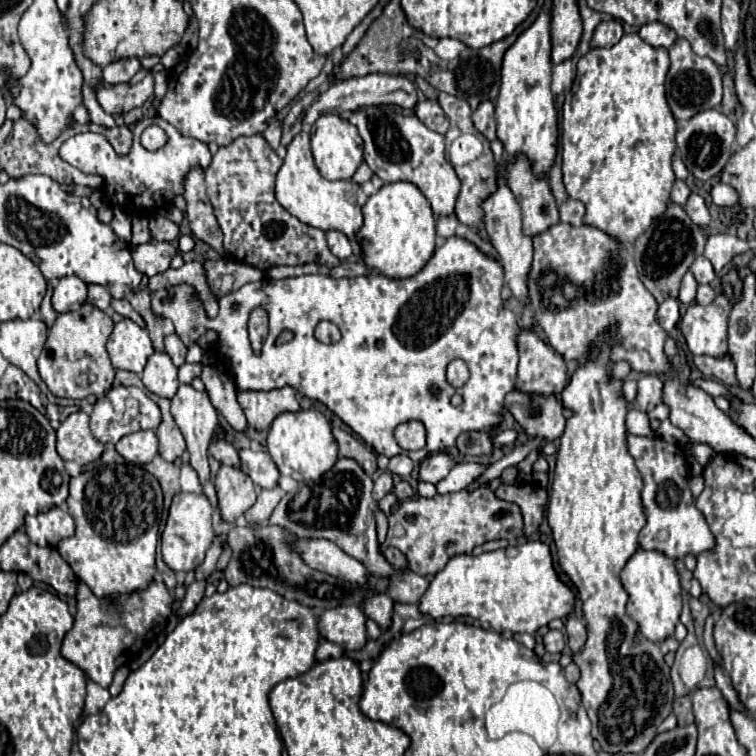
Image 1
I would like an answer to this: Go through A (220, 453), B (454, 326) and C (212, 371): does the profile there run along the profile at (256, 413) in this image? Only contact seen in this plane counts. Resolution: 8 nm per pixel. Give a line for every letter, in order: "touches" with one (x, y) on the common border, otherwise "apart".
A: apart
B: touches (269, 390)
C: touches (241, 408)

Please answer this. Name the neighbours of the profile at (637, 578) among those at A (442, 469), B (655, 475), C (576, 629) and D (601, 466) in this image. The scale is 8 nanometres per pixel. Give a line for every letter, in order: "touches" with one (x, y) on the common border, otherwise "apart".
A: apart
B: touches (658, 550)
C: apart
D: touches (627, 601)

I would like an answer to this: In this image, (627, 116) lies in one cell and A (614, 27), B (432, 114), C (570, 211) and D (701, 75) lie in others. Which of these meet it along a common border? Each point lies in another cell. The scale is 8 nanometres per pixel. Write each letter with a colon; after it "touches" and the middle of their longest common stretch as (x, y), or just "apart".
A: touches (610, 46)
B: apart
C: touches (583, 204)
D: touches (665, 88)

